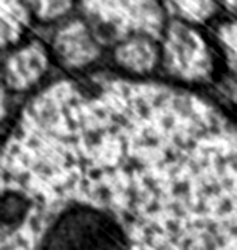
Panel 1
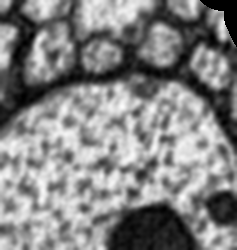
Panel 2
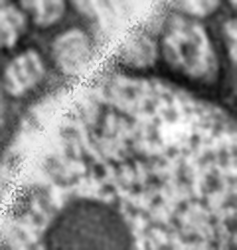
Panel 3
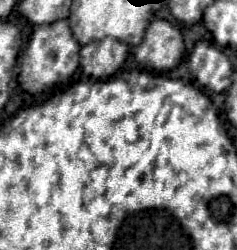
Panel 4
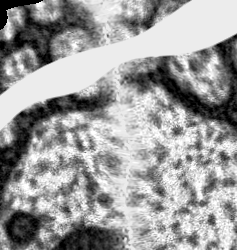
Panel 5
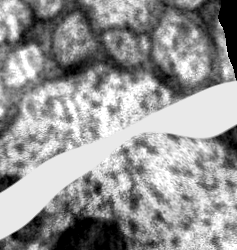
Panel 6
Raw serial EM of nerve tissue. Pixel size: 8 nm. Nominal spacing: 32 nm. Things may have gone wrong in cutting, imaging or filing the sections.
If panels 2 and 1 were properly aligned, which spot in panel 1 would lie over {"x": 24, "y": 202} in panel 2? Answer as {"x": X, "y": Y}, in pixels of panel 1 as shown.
{"x": 212, "y": 202}

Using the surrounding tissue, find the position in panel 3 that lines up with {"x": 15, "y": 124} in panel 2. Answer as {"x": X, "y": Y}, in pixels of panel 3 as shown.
{"x": 225, "y": 118}

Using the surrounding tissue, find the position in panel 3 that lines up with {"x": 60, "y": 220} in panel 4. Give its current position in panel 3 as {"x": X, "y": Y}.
{"x": 180, "y": 214}

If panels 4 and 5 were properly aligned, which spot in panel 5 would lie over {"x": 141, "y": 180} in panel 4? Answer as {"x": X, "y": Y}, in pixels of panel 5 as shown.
{"x": 106, "y": 202}

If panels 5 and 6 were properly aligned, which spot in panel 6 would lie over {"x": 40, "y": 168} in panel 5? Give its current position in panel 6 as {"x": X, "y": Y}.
{"x": 29, "y": 137}

